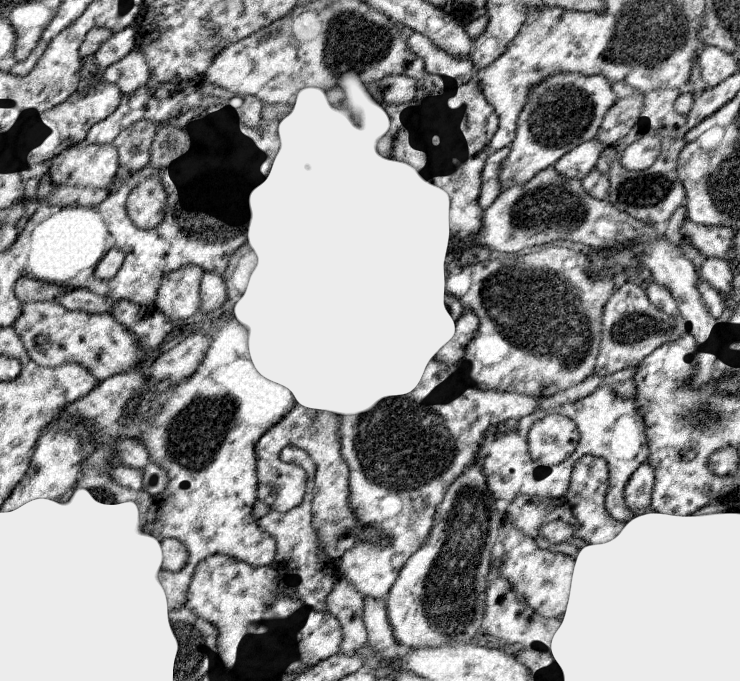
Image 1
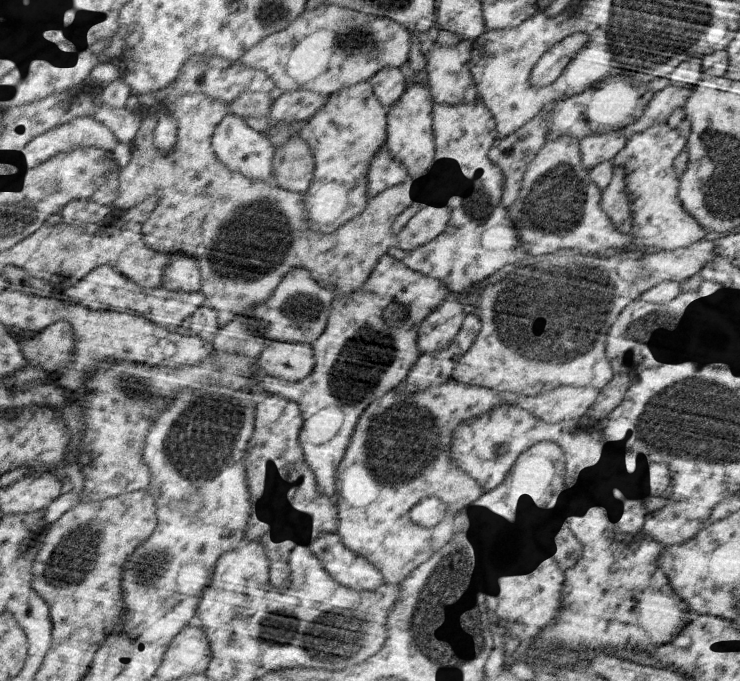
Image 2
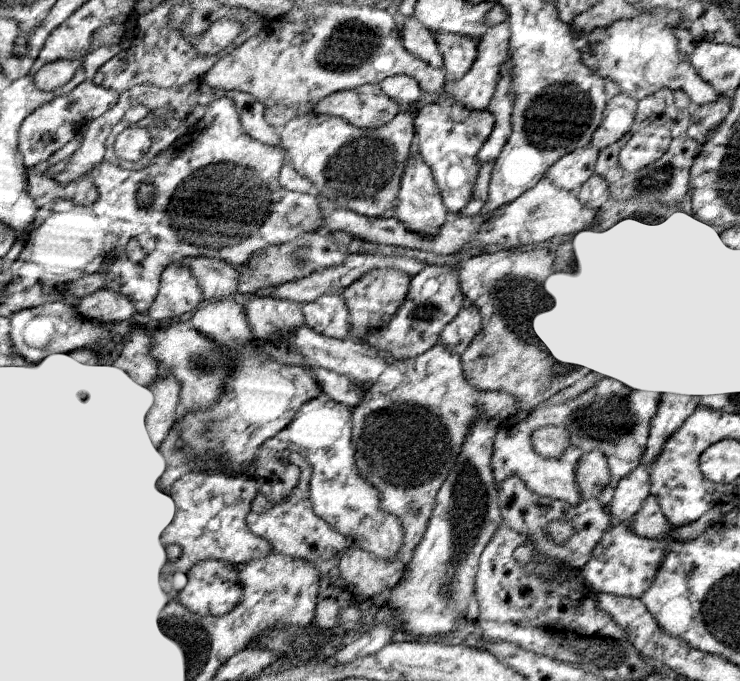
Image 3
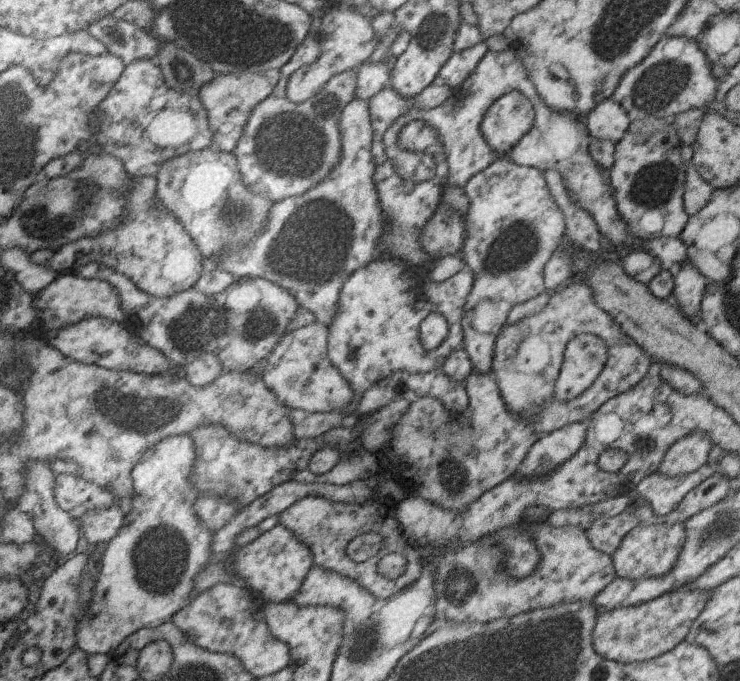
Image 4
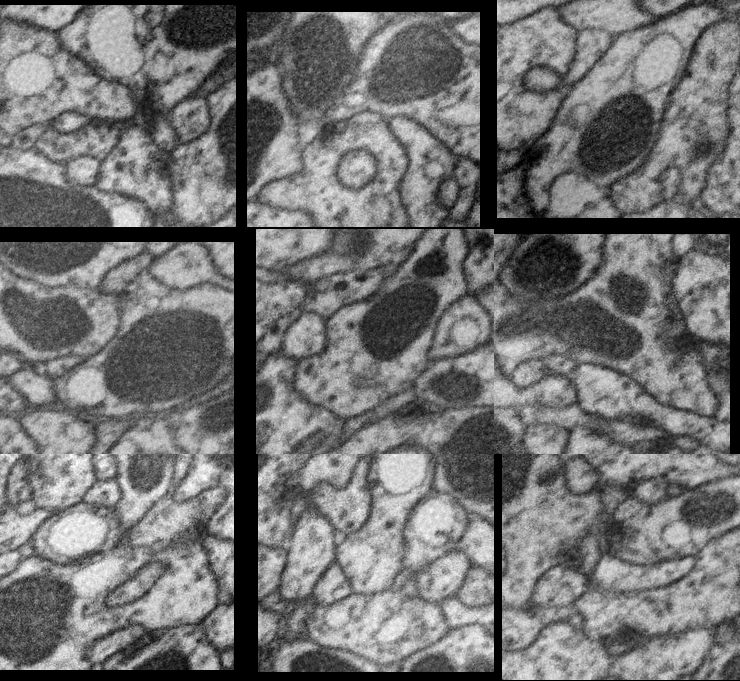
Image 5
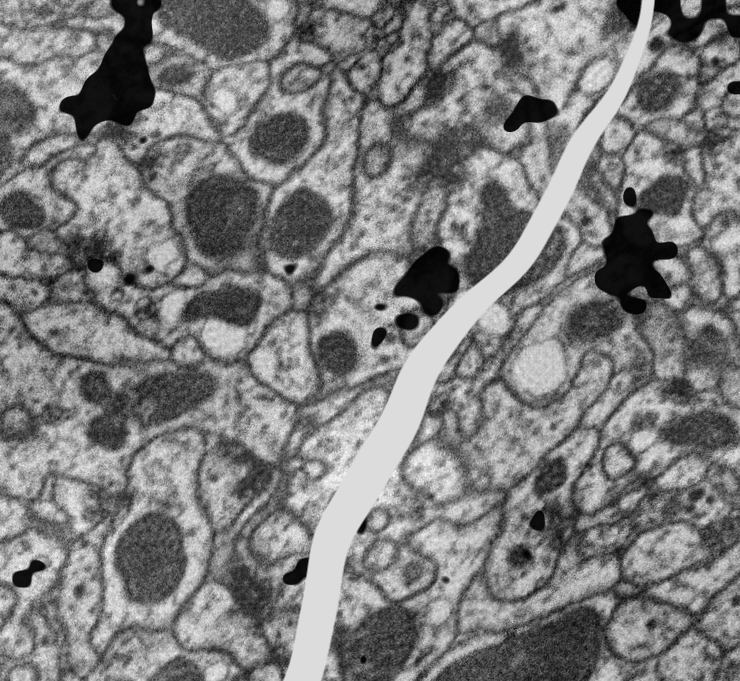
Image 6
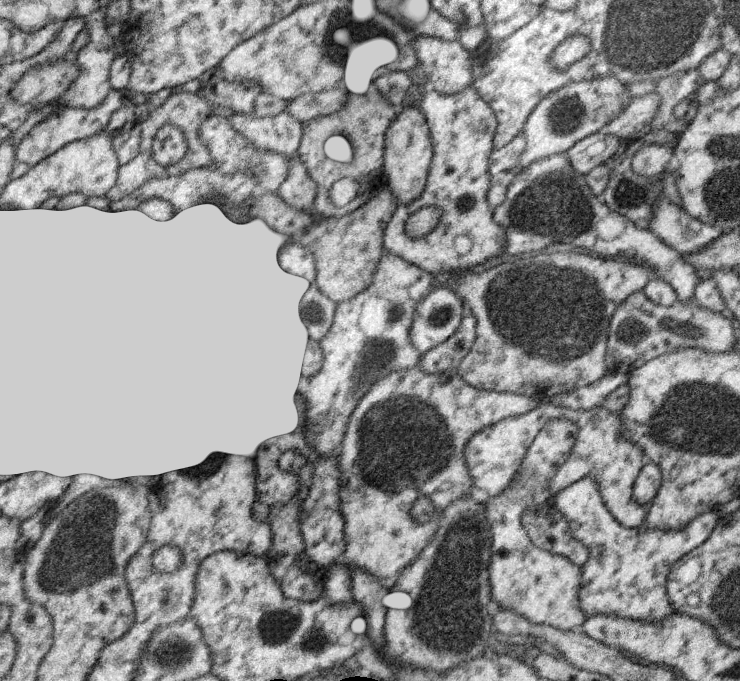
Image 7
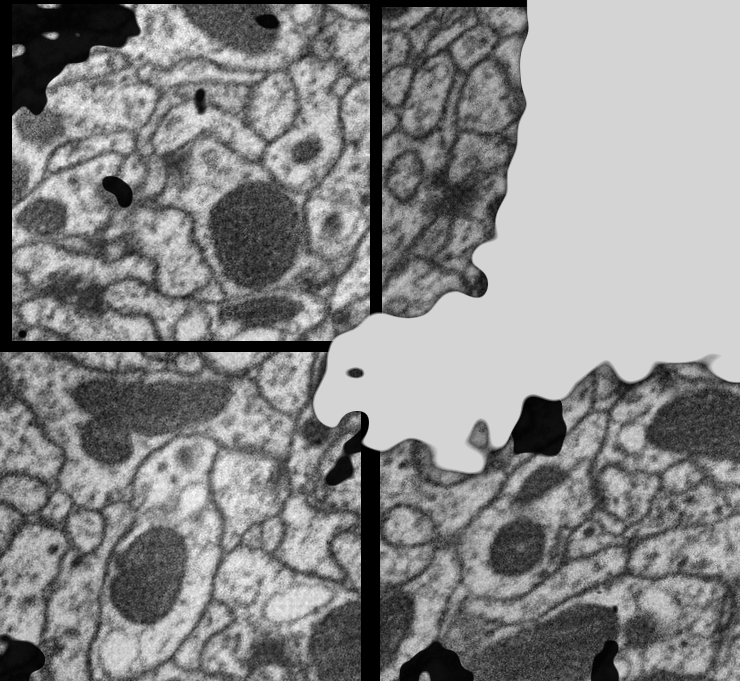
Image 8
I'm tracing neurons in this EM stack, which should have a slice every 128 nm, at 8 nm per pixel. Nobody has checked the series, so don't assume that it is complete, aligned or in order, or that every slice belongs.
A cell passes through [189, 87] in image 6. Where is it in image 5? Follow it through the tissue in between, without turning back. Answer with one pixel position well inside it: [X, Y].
[480, 587]

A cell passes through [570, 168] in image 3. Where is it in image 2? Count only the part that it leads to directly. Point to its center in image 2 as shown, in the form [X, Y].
[600, 148]

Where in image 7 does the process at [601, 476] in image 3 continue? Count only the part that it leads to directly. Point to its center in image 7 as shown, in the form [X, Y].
[627, 572]

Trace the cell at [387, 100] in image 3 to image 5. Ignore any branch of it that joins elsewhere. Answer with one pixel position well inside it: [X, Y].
[444, 577]

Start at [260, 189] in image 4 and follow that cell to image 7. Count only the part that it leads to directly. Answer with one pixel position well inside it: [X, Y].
[299, 191]

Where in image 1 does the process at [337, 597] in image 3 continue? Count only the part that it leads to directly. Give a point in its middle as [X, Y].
[305, 569]

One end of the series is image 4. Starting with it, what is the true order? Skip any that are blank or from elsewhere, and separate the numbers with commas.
4, 6, 8, 5, 2, 7, 1, 3

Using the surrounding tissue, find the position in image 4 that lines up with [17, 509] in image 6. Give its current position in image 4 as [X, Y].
[22, 511]

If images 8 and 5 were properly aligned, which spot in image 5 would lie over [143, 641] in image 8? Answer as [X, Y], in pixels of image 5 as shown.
[627, 73]

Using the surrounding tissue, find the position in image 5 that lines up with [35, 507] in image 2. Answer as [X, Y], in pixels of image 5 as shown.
[727, 210]

